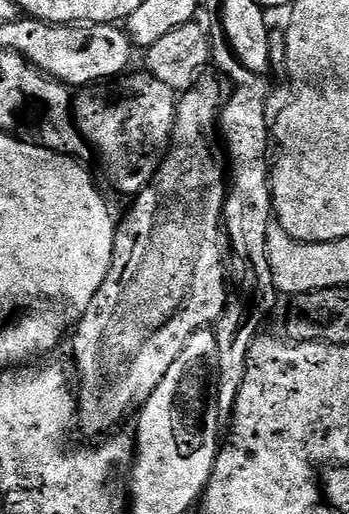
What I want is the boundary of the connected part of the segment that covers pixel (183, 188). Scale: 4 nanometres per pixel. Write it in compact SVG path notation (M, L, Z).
M204 75L200 77L190 89L186 90L186 92L184 92L182 96L178 98L175 106L175 126L171 129L171 144L159 166L159 172L156 173L154 181L152 181L150 185L145 186L145 188L137 194L134 200L132 200L135 202L132 203L131 210L124 215L123 221L121 217L121 220L118 222L115 231L115 250L113 251L113 259L111 260L111 266L109 267L109 275L105 275L105 283L101 283L101 287L95 292L93 303L82 314L83 322L80 323L79 330L77 330L75 333L75 365L77 368L79 368L79 381L77 377L77 385L79 388L77 393L77 425L81 430L81 433L83 429L83 433L87 437L99 437L102 435L102 433L107 433L110 431L110 429L117 428L118 425L121 424L131 412L134 414L136 411L142 410L143 405L146 404L148 399L157 391L158 385L163 379L165 379L166 372L169 371L173 363L177 361L177 357L181 355L182 351L185 350L186 344L189 343L193 335L197 332L206 330L208 327L214 326L227 311L229 304L229 296L227 297L227 281L229 285L229 273L227 269L226 271L223 270L223 257L225 261L225 224L223 222L223 209L226 207L227 196L229 194L229 165L225 160L225 149L221 144L220 134L217 132L219 129L219 115L225 100L225 89L222 89L222 87L219 86L220 78L218 76L215 77L210 77L210 75Z

